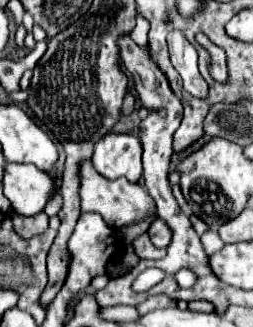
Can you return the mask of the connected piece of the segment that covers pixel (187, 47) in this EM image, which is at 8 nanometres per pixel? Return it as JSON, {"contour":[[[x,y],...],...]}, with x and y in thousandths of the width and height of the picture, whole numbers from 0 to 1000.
{"contour":[[[680,95],[664,107],[664,144],[672,144],[680,199],[711,223],[719,248],[727,248],[727,272],[735,278],[767,278],[775,291],[783,284],[814,291],[822,284],[822,260],[814,260],[806,235],[783,217],[775,150],[743,131],[743,119],[727,107],[711,107],[711,95]]]}

